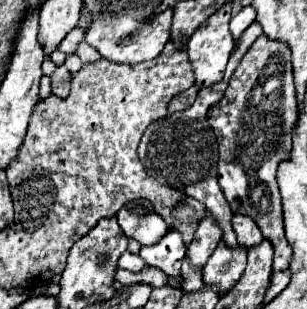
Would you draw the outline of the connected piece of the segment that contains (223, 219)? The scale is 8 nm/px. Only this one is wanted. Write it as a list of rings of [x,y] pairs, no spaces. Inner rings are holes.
[[[252,22],[242,36],[236,40],[236,46],[230,54],[230,60],[226,64],[226,72],[222,82],[210,86],[210,88],[202,88],[194,100],[194,104],[186,110],[168,114],[166,118],[160,118],[158,122],[152,122],[138,144],[138,160],[142,162],[142,166],[146,168],[146,172],[150,176],[154,176],[158,182],[164,182],[168,186],[174,186],[176,190],[182,190],[184,194],[196,198],[198,202],[202,202],[206,206],[206,210],[212,214],[212,218],[218,222],[218,226],[222,228],[222,242],[230,248],[244,248],[238,246],[236,242],[236,234],[230,226],[230,216],[232,210],[228,206],[228,202],[222,196],[222,190],[218,186],[218,170],[216,170],[216,162],[218,162],[218,144],[216,144],[216,136],[212,132],[212,128],[208,126],[206,114],[210,110],[212,104],[218,104],[218,100],[222,98],[228,80],[232,76],[232,72],[236,70],[238,62],[242,60],[244,52],[248,50],[248,46],[262,34],[262,26],[258,22]]]

